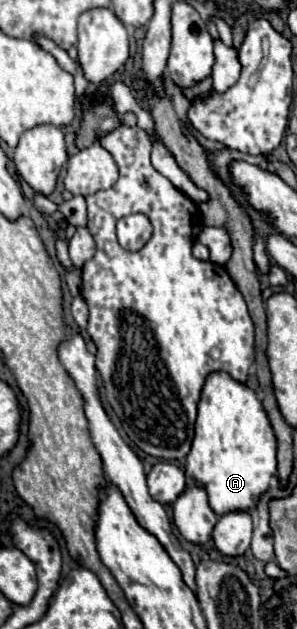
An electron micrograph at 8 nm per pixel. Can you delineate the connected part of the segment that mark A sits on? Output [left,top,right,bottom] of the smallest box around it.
[184,370,276,516]

